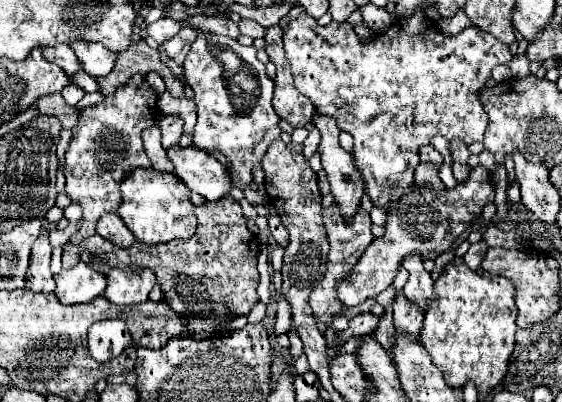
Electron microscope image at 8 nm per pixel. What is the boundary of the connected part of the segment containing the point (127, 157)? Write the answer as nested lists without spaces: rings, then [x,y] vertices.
[[[136,74],[125,85],[117,88],[114,96],[106,96],[104,102],[84,108],[82,120],[76,128],[72,128],[72,140],[70,140],[70,146],[66,148],[66,170],[64,170],[66,192],[84,210],[84,216],[80,220],[80,230],[76,236],[70,238],[70,242],[78,244],[78,240],[94,236],[96,234],[96,222],[100,220],[100,216],[104,212],[116,212],[120,202],[122,202],[122,196],[118,192],[120,180],[124,180],[134,168],[148,168],[150,166],[150,158],[144,154],[140,134],[142,134],[142,130],[150,128],[154,124],[154,120],[158,118],[157,98],[158,95],[150,88],[145,76]]]

